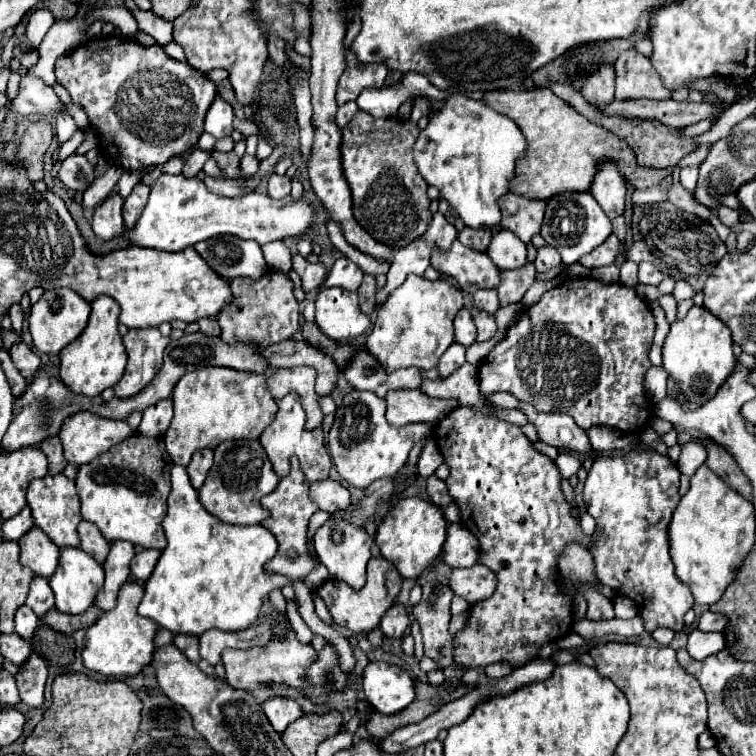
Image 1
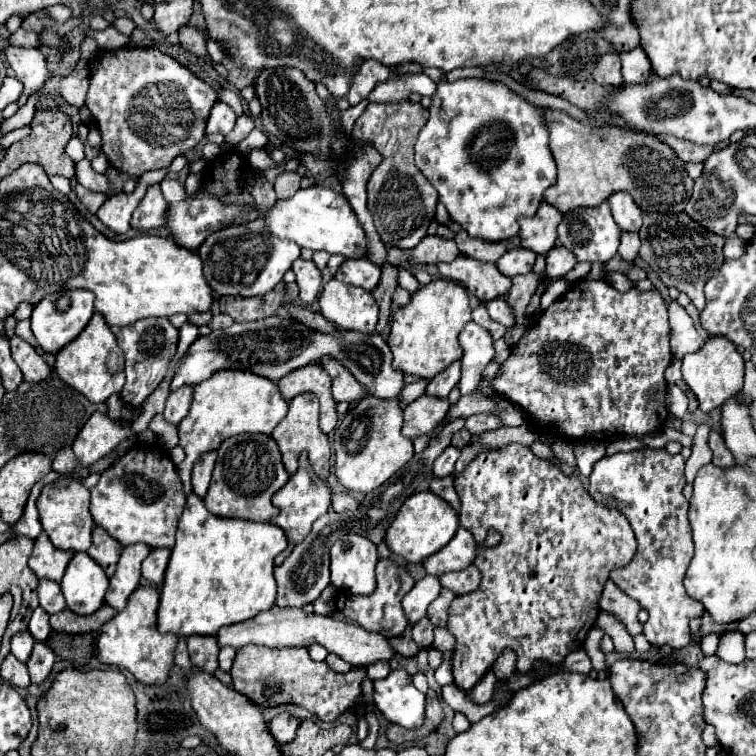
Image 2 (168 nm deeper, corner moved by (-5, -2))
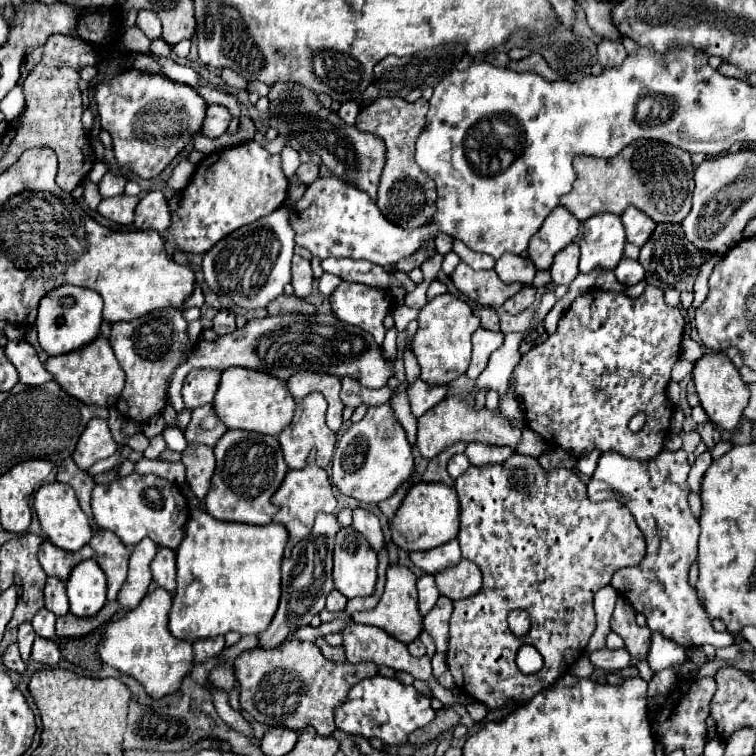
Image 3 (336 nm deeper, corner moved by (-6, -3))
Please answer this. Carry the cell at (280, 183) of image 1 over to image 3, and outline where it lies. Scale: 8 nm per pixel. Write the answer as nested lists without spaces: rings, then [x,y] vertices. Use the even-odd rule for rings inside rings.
[[[309,161],[309,163],[301,163],[295,175],[297,175],[297,179],[299,179],[301,183],[309,185],[309,183],[313,183],[313,181],[317,179],[317,175],[319,175],[319,165],[313,163],[313,161]]]

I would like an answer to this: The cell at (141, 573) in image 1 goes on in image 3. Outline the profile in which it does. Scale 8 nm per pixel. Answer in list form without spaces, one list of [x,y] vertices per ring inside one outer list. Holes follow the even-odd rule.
[[[159,547],[151,563],[151,573],[159,587],[173,593],[175,591],[175,551],[167,547]]]

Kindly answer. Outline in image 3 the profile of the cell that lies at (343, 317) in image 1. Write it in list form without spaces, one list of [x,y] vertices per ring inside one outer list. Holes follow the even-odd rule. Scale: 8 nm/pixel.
[[[341,281],[341,285],[331,293],[329,301],[337,319],[361,327],[363,331],[371,333],[379,345],[383,343],[383,319],[393,305],[389,291],[375,291],[373,287]]]

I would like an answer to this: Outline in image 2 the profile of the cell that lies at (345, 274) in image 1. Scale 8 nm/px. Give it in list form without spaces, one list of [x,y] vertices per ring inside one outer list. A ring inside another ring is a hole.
[[[351,258],[344,260],[344,264],[338,268],[336,280],[372,292],[380,282],[380,274],[380,268],[372,264],[368,258]]]

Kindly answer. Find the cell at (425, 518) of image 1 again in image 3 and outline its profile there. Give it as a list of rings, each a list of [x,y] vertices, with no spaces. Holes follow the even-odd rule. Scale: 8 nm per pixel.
[[[421,481],[417,485],[411,485],[389,529],[391,529],[393,543],[407,553],[435,549],[455,539],[459,533],[459,501],[455,491],[443,483]]]

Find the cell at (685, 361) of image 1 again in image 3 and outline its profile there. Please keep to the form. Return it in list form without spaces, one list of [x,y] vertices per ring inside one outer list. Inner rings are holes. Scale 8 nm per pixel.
[[[719,351],[719,353],[707,353],[699,361],[695,361],[691,373],[693,373],[693,383],[697,387],[697,395],[701,399],[701,407],[705,409],[707,417],[721,429],[733,429],[739,423],[745,405],[749,403],[749,389],[743,383],[739,369],[731,363],[731,359],[723,351]]]

